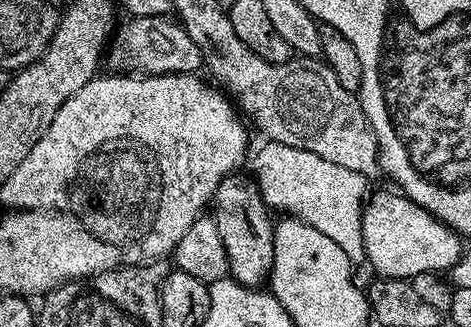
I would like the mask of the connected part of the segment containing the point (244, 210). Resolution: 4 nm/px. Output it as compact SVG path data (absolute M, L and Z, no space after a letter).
M235 173L220 181L212 200L212 214L224 240L224 253L228 253L229 278L245 287L261 288L269 280L274 264L275 220L270 219L272 211L262 199L258 180L242 174Z

